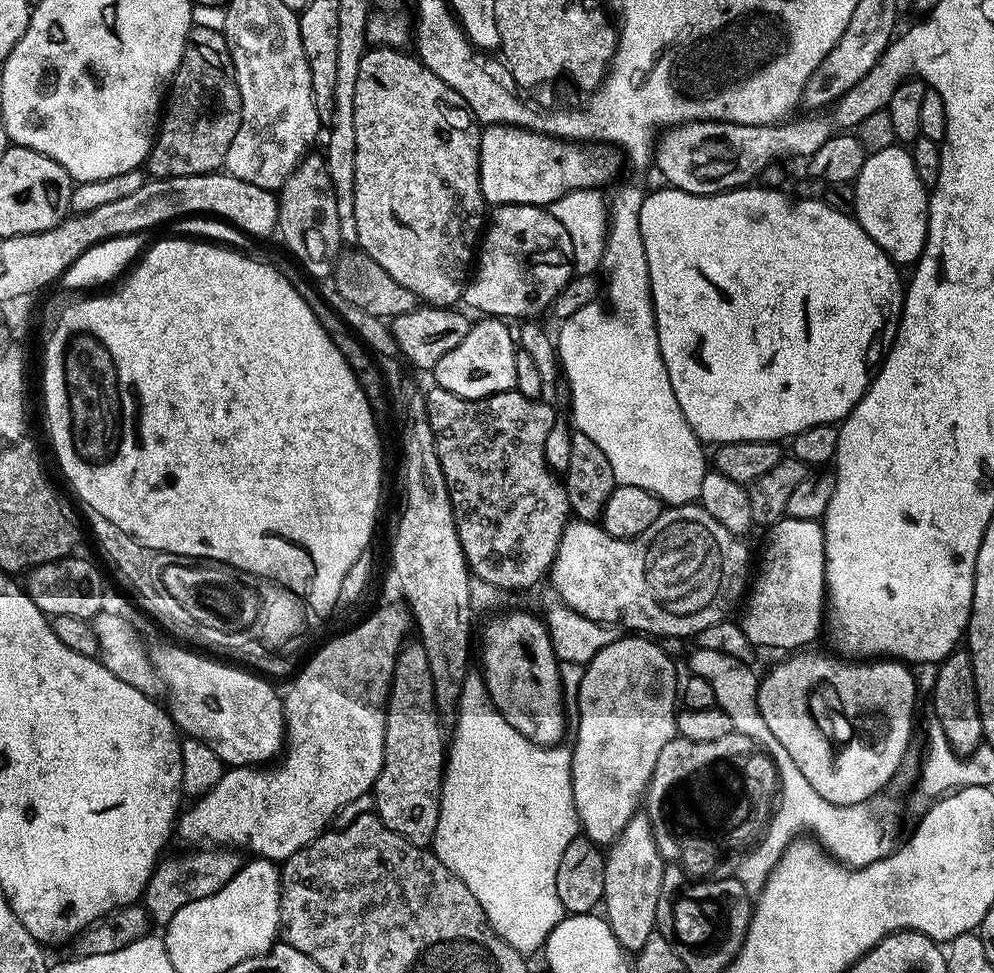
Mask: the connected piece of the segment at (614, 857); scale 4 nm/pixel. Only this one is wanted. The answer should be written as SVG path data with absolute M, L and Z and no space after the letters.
M647 815L632 816L630 822L626 822L620 837L613 840L607 849L604 861L602 912L614 938L618 938L625 953L640 952L642 946L646 946L648 939L657 931L655 907L658 906L659 892L663 888L665 867L664 855L658 850Z

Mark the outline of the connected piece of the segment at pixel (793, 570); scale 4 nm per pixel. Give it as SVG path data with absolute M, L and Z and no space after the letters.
M785 515L767 532L768 541L764 544L764 553L758 556L758 567L743 601L744 613L738 617L738 623L748 641L757 649L800 650L811 645L808 643L826 624L828 583L824 525L820 520Z

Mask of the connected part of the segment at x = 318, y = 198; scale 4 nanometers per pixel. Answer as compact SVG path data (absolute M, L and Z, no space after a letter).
M305 155L283 188L279 189L278 236L284 239L285 246L300 259L309 277L331 277L336 267L336 257L342 251L338 202L323 155L312 155Z

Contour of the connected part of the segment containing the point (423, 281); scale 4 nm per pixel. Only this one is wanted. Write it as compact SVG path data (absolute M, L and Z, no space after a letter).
M372 46L367 49L362 58L362 62L358 66L358 83L354 86L354 138L356 139L356 153L354 154L354 218L356 219L356 239L355 243L365 252L370 258L374 258L374 262L378 262L378 266L382 266L382 270L386 270L386 274L390 274L390 278L394 278L394 282L398 282L406 290L410 290L416 296L420 297L421 301L427 302L432 306L452 306L461 299L464 295L464 286L470 276L470 265L474 260L474 244L472 248L472 239L477 239L478 233L482 228L482 220L480 224L480 211L486 208L486 201L482 193L480 193L480 133L481 129L476 128L476 124L472 121L472 116L469 109L466 107L460 96L453 88L448 88L446 82L442 82L438 77L422 64L415 55L409 54L407 51L398 48L385 48L383 46Z

